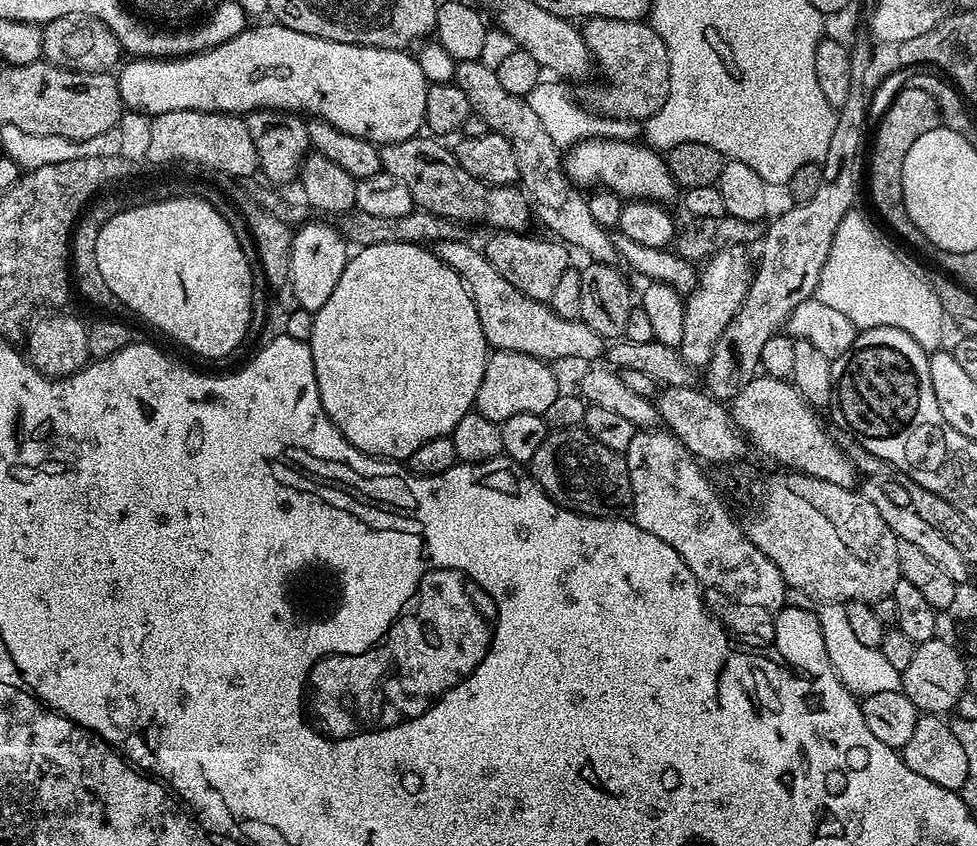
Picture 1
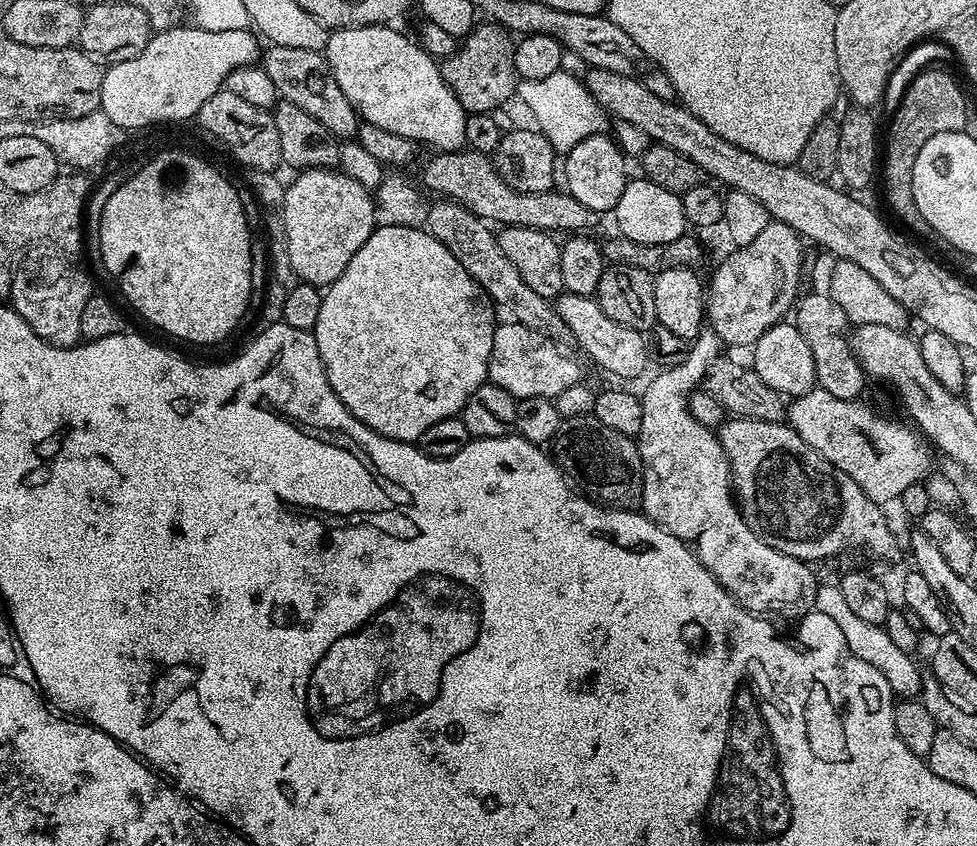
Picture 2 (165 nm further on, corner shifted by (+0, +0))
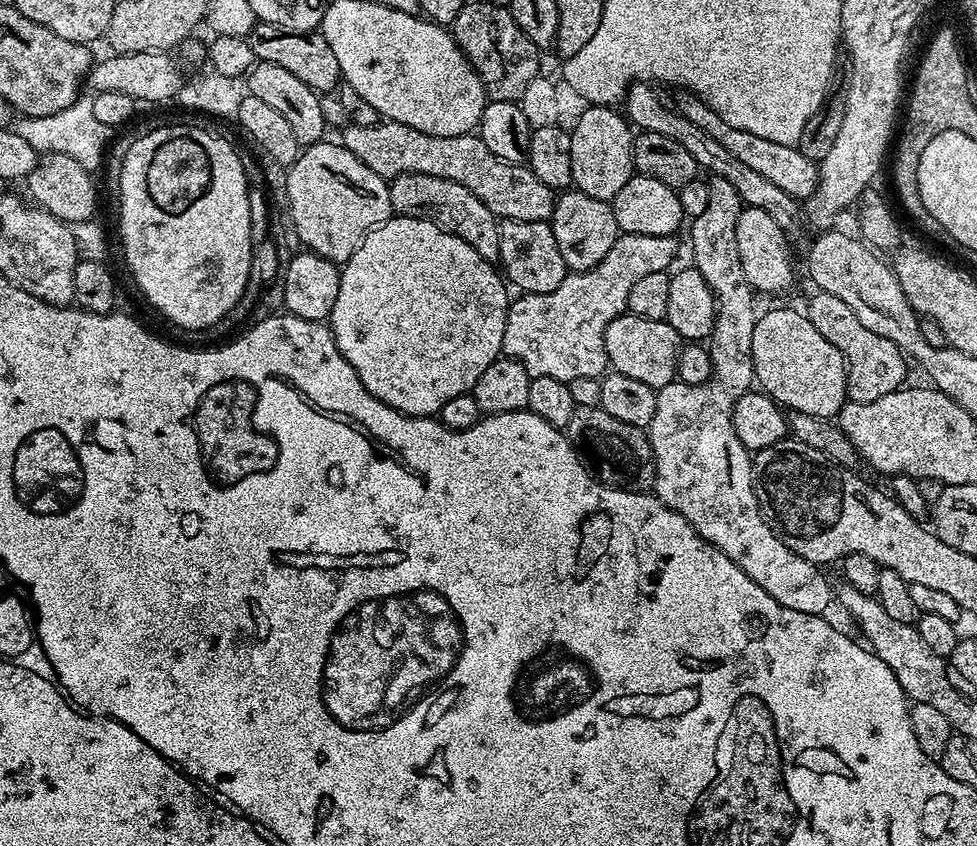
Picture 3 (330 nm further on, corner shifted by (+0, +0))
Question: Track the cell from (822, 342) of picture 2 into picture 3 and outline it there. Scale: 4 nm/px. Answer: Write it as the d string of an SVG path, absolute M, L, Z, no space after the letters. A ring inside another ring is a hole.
M817 291L816 296L808 300L806 315L808 321L826 338L826 342L838 346L844 364L848 368L848 400L853 404L862 402L875 402L882 398L882 394L897 392L905 383L908 376L908 364L900 347L890 338L882 338L882 334L874 334L874 330L866 330L858 319L858 314L842 302L842 298L834 298L834 294ZM908 363L908 364L907 364Z

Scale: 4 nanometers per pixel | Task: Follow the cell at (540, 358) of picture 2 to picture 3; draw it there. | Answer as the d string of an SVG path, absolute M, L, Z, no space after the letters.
M623 233L610 246L606 258L585 272L569 272L558 286L546 294L520 294L509 303L506 314L506 330L502 334L503 355L509 360L516 360L528 371L532 378L558 378L558 382L569 384L574 378L600 378L609 371L610 365L606 354L606 326L618 316L625 315L628 295L638 278L646 274L668 272L673 267L672 259L676 256L676 236L651 236L650 234Z

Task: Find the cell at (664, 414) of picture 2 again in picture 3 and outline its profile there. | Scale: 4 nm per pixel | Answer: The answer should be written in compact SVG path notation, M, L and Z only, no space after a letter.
M712 176L708 180L708 189L710 190L710 198L708 205L702 214L691 217L692 224L692 260L691 263L700 271L702 278L706 278L706 282L710 286L710 290L716 299L716 321L712 327L712 335L710 343L707 345L709 355L712 356L712 376L709 377L704 384L688 385L681 382L673 382L665 388L659 389L656 393L656 405L654 406L654 418L647 426L648 441L654 450L654 462L656 463L656 483L654 485L654 495L659 498L666 506L670 506L670 510L674 510L678 514L682 514L682 518L686 518L686 522L690 522L690 526L694 526L694 530L706 542L713 544L718 550L722 550L722 554L726 554L726 558L730 558L730 562L734 562L734 566L738 566L738 570L742 570L754 582L758 582L758 586L762 586L762 590L766 590L766 594L770 594L770 598L774 598L774 602L778 602L781 608L789 608L794 610L801 616L824 616L827 608L834 604L834 588L828 585L828 580L823 576L821 565L811 564L806 558L802 558L798 554L794 554L794 550L790 550L790 546L786 546L786 542L782 542L782 538L776 531L768 525L767 518L762 514L760 503L756 497L754 490L754 469L752 467L752 456L744 449L742 442L738 442L738 434L734 434L734 422L732 421L732 411L734 410L734 402L738 398L742 398L742 394L746 394L754 384L756 371L754 370L754 358L752 351L754 350L754 326L756 325L756 317L758 315L758 307L752 301L754 290L750 286L750 282L746 282L746 273L742 271L742 258L738 258L738 214L742 207L740 203L740 195L738 190L734 190L734 186L730 186L730 182L726 182L726 178L721 176Z

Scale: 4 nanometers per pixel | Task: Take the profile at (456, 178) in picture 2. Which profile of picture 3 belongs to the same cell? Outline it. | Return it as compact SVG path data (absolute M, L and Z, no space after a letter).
M385 120L379 124L351 123L343 132L340 140L344 148L384 180L391 181L404 173L450 178L481 199L497 219L538 222L549 221L552 217L555 191L541 182L527 165L508 163L491 153L479 135L468 133L442 138L440 135L425 134L404 123Z

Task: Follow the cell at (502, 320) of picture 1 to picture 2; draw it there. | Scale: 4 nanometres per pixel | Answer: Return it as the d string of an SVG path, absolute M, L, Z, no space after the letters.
M564 292L555 301L555 306L557 314L562 318L562 322L566 322L566 326L570 326L570 330L574 330L574 338L579 351L584 351L598 367L605 368L610 375L621 376L624 380L632 380L635 376L642 375L644 367L650 364L649 346L645 333L634 330L630 326L622 326L622 322L614 322L614 318L609 318L606 315L606 310L602 310L602 306L595 298L579 296L573 292Z

